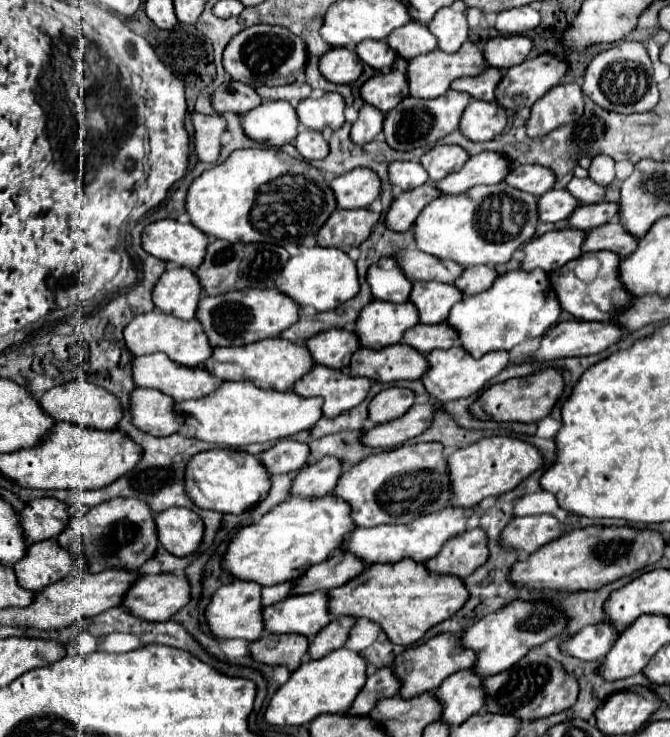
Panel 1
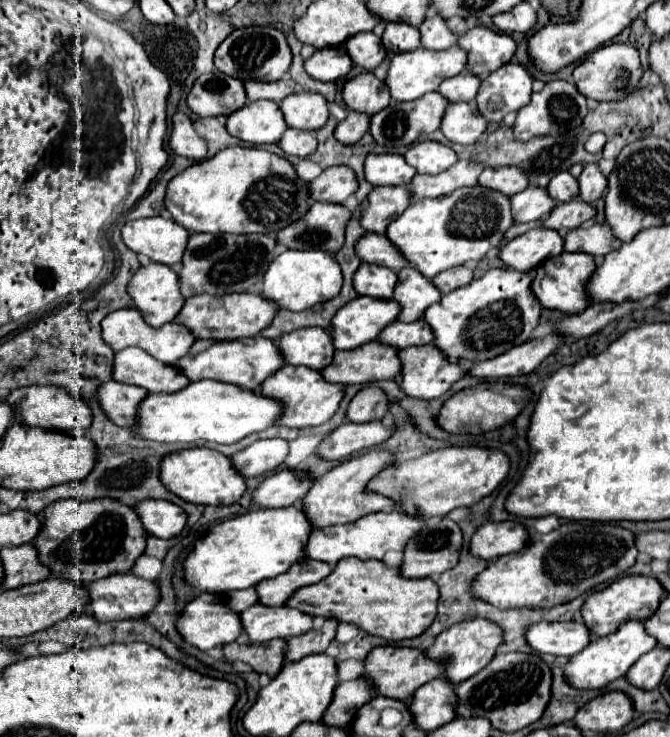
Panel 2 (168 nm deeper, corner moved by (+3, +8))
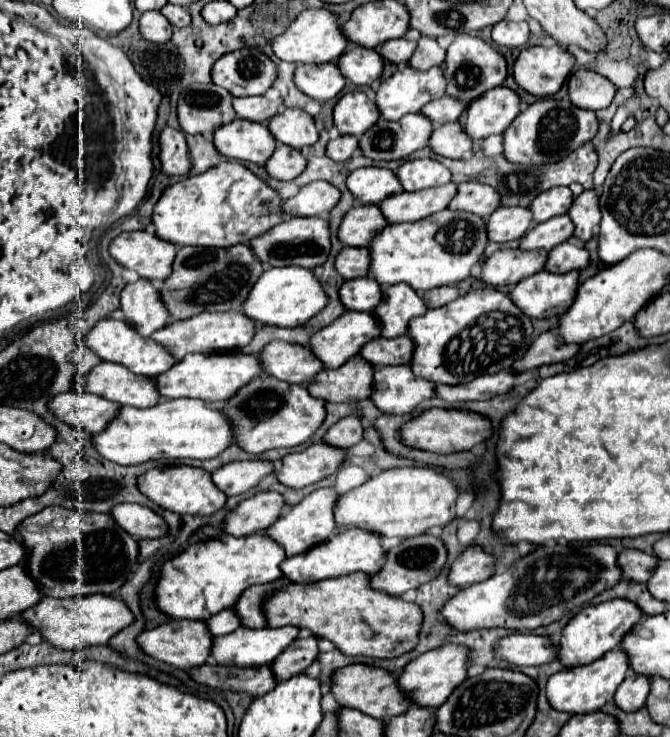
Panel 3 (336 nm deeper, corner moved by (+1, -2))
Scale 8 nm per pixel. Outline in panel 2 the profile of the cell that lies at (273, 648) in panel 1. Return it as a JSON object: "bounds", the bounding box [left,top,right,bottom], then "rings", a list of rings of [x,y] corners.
{"bounds":[222,640,286,676],"rings":[[[270,640],[268,644],[258,644],[258,646],[232,642],[232,644],[224,644],[222,652],[228,662],[240,660],[250,664],[252,670],[258,674],[276,676],[276,672],[280,672],[284,662],[284,648],[286,648],[286,640]]]}

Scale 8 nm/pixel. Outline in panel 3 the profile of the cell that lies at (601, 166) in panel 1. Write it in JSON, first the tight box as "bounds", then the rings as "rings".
{"bounds":[568,190,600,242],"rings":[[[584,190],[570,206],[568,216],[572,218],[576,230],[574,236],[582,238],[584,242],[592,238],[594,228],[600,224],[600,206],[598,206],[598,194],[596,190]]]}

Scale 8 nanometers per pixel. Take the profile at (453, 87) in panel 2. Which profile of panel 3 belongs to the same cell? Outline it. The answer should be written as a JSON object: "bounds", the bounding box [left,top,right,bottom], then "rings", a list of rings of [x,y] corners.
{"bounds":[422,94,466,124],"rings":[[[448,94],[426,104],[422,108],[422,114],[428,116],[434,124],[444,124],[444,122],[454,122],[460,118],[462,110],[466,110],[466,106],[462,102],[458,102],[458,98],[450,98]]]}

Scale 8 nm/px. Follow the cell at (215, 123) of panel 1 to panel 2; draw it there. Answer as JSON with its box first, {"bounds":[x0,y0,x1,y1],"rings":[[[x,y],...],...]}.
{"bounds":[170,112,206,160],"rings":[[[176,112],[172,116],[170,148],[174,154],[190,160],[202,160],[206,156],[206,142],[196,134],[192,120],[182,112]]]}

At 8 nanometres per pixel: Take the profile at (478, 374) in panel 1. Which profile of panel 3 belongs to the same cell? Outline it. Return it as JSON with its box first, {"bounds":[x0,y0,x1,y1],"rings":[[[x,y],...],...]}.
{"bounds":[374,366,434,414],"rings":[[[384,366],[374,374],[374,404],[384,414],[412,414],[412,410],[434,398],[434,384],[412,372],[412,366]]]}

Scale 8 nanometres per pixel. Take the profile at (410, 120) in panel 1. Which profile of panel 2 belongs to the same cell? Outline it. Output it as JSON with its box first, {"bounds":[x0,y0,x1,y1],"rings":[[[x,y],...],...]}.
{"bounds":[370,92,448,148],"rings":[[[430,92],[428,96],[422,96],[420,100],[414,100],[414,102],[400,102],[400,104],[392,102],[388,108],[380,110],[378,114],[374,114],[370,118],[370,134],[376,140],[376,144],[380,144],[384,148],[414,144],[420,136],[426,136],[426,134],[438,130],[446,106],[448,106],[448,102],[438,92]]]}

